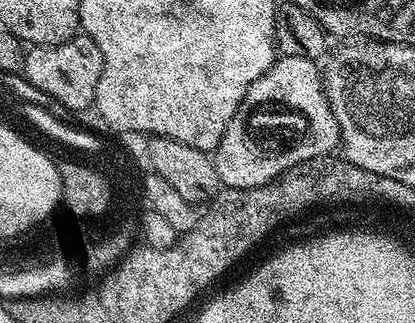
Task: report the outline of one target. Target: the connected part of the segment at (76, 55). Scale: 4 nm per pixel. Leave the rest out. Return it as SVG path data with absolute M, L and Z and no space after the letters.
M79 34L63 44L35 44L26 53L26 61L21 75L38 90L48 94L56 102L62 103L71 113L82 112L93 105L96 86L104 70L104 54L96 46L93 38Z

